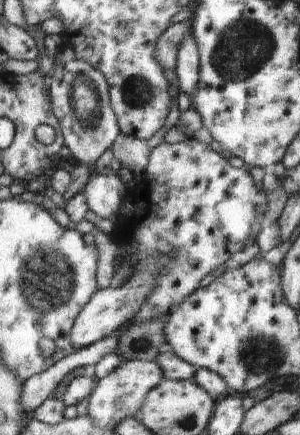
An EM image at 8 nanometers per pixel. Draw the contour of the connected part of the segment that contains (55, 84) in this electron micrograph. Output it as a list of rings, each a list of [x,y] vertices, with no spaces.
[[[76,58],[66,64],[55,63],[48,97],[53,114],[59,121],[64,145],[77,161],[93,168],[101,154],[121,133],[111,106],[109,85],[105,75],[83,59]]]

